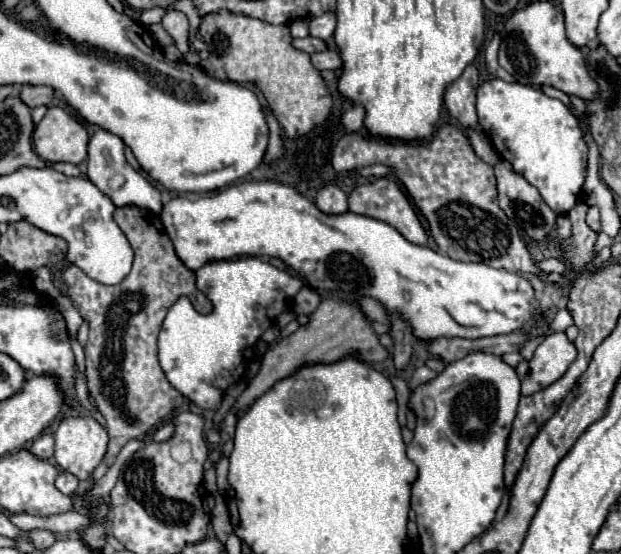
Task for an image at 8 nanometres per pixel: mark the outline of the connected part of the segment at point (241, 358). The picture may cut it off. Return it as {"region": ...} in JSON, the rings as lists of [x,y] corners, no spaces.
{"region":[[[246,256],[236,260],[222,260],[222,262],[208,262],[204,268],[196,272],[196,286],[200,292],[208,296],[212,302],[212,314],[198,314],[188,298],[180,298],[168,312],[168,318],[162,324],[160,336],[158,336],[158,350],[160,350],[160,366],[168,378],[168,382],[182,392],[188,400],[192,400],[200,408],[218,408],[222,402],[224,390],[238,382],[246,370],[246,362],[252,358],[254,344],[262,336],[266,328],[270,328],[276,318],[288,310],[288,306],[294,302],[294,296],[304,286],[304,282],[270,262],[262,262],[260,258]]]}

